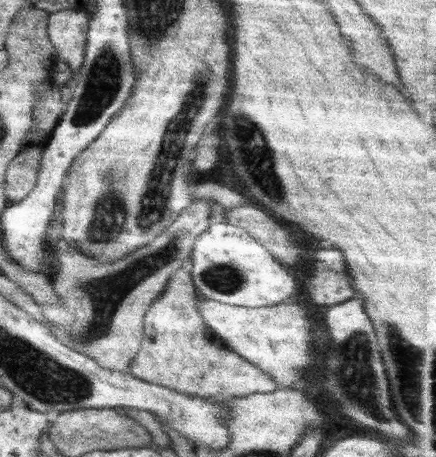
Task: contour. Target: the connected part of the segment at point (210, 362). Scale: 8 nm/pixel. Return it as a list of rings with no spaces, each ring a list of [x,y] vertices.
[[[177,269],[170,276],[159,299],[149,304],[143,319],[142,343],[136,357],[130,362],[129,372],[147,383],[209,398],[210,401],[221,402],[233,397],[270,393],[278,389],[278,385],[263,369],[227,348],[204,323],[196,302],[191,272]]]

